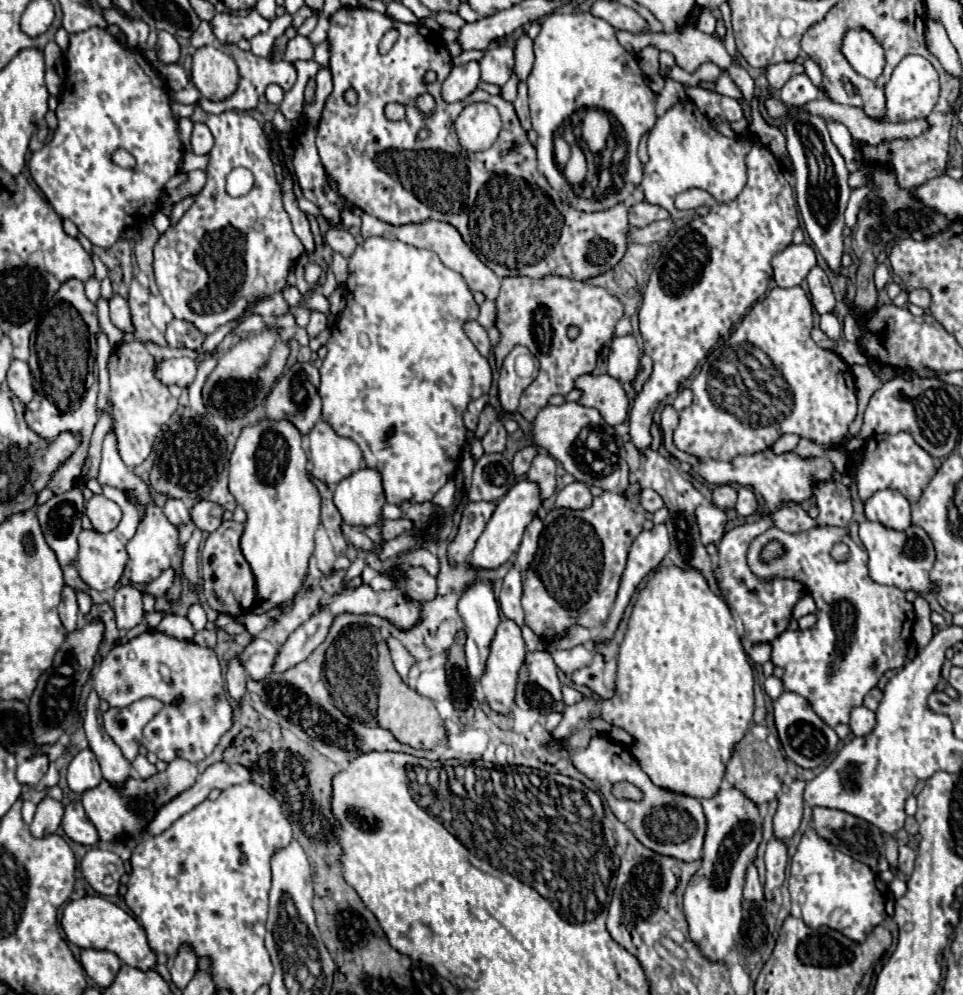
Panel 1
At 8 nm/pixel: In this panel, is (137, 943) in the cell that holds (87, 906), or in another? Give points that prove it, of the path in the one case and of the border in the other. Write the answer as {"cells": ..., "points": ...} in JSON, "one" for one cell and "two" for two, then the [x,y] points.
{"cells":"one","points":[[105,927]]}

